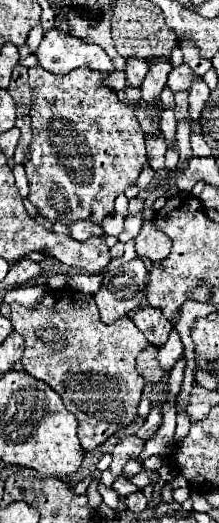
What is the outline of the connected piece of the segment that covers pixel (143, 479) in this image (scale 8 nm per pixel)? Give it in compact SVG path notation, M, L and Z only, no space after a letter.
M144 469L142 473L138 473L136 477L128 477L128 475L124 475L130 483L134 483L138 489L144 489L154 477L158 477L158 471L148 471L148 469Z

